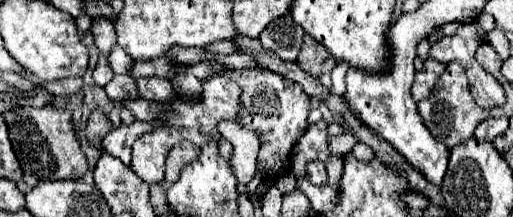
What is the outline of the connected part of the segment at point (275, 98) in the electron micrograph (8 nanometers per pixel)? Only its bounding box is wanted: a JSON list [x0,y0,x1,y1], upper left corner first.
[218,68,310,182]

